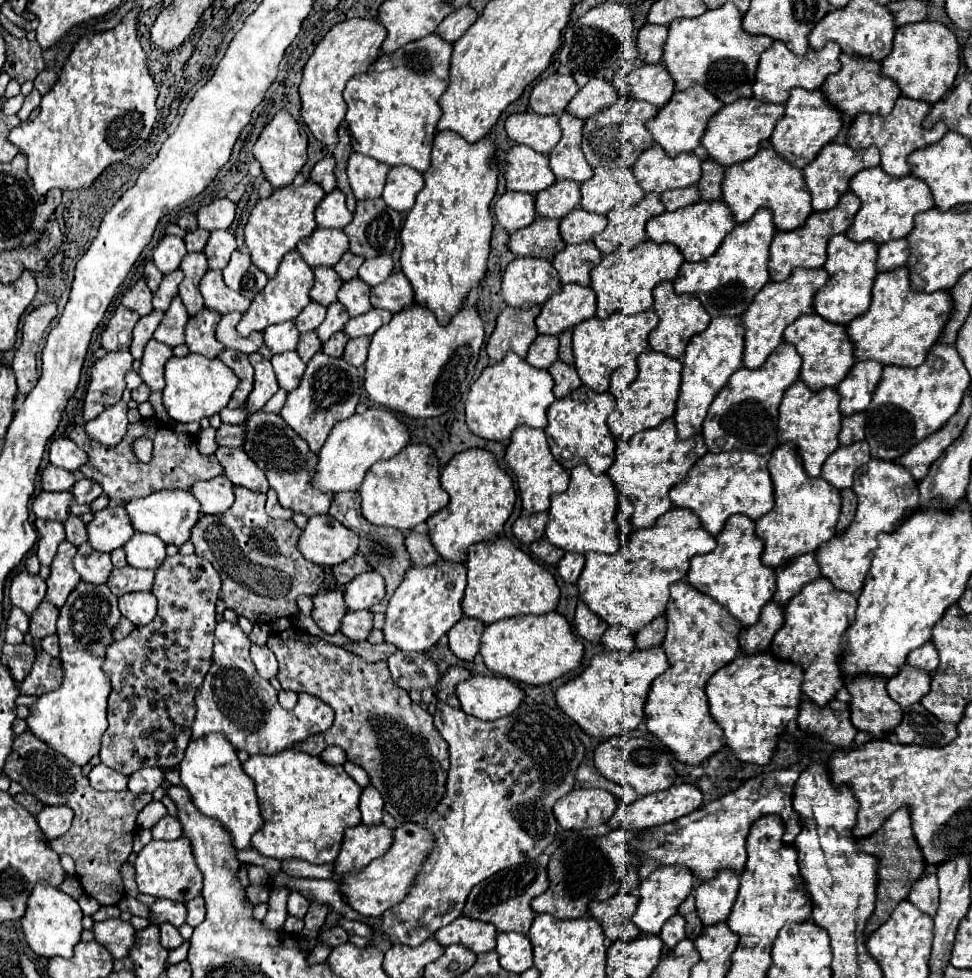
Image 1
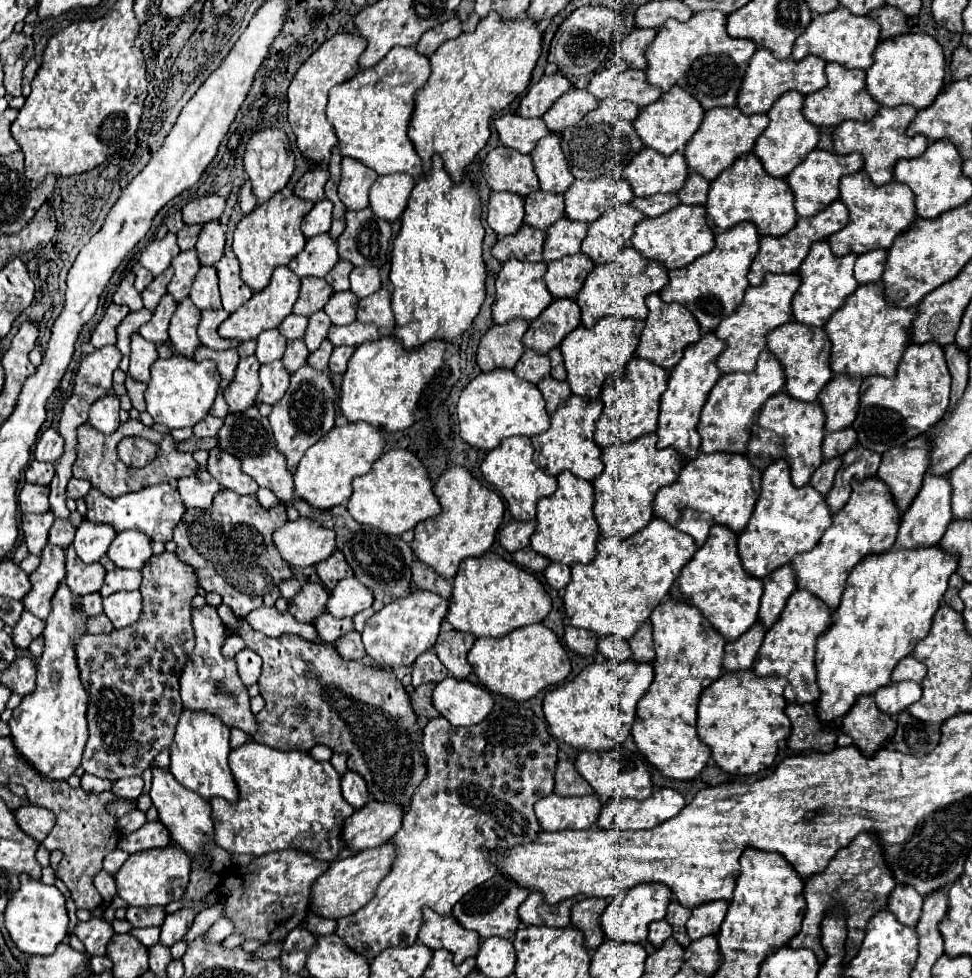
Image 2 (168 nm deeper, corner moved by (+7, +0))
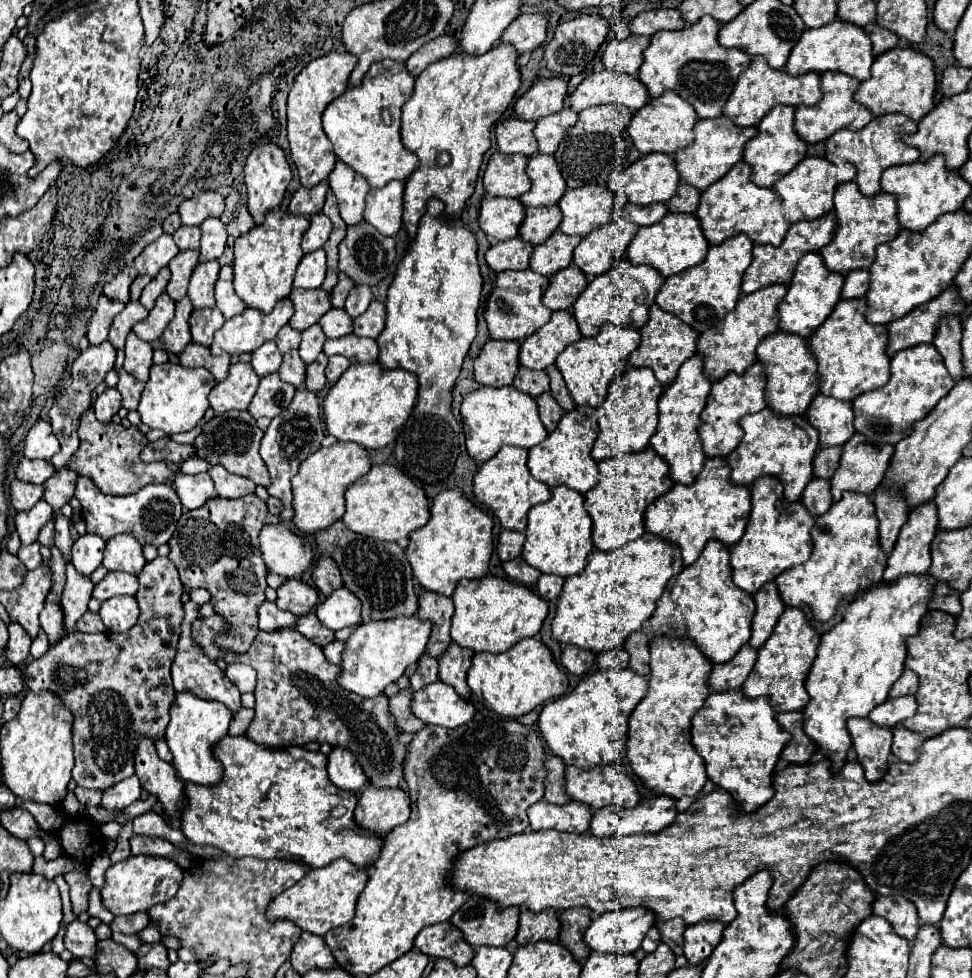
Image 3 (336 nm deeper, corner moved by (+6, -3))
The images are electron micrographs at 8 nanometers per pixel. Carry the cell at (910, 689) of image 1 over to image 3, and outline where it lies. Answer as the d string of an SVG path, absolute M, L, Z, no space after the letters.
M898 696L898 698L888 698L886 702L882 702L880 706L876 706L868 718L874 722L874 724L880 724L880 726L896 726L900 722L904 722L906 718L914 716L916 714L916 698L914 696Z

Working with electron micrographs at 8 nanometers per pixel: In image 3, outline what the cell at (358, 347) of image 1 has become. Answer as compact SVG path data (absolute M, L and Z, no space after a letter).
M330 356L328 366L326 366L326 378L328 378L328 382L334 384L348 366L350 366L348 358L344 358L344 356Z

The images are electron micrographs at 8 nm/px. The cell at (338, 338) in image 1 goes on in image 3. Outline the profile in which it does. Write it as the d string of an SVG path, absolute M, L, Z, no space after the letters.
M324 352L318 354L318 358L308 364L308 370L306 370L306 388L308 390L314 390L314 392L320 392L324 386L326 386L326 378L324 378L324 370L326 370L326 364L328 364L328 356Z

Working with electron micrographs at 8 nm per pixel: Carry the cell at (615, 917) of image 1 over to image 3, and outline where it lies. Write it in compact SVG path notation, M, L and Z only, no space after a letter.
M570 908L560 914L560 936L558 940L570 948L578 962L586 962L590 948L584 942L584 930L592 922L592 912L588 908Z

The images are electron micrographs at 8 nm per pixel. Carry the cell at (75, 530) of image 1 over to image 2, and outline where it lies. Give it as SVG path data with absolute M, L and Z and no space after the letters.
M55 519L53 527L51 527L51 531L49 531L49 543L67 549L67 547L73 543L73 535L75 535L75 527L73 527L69 521Z

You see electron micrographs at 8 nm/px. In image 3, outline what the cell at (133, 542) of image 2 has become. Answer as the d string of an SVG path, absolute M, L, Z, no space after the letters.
M118 534L106 542L102 564L108 570L138 574L146 564L146 558L142 554L142 544L132 534Z

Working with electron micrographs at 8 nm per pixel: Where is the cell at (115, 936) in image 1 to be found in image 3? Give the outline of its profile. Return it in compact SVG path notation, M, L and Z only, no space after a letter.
M74 920L64 936L64 946L66 950L70 950L76 958L94 958L96 956L96 932L94 928L90 928L86 922Z

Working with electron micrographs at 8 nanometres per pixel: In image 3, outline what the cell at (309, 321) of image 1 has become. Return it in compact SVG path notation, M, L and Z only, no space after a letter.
M290 324L282 326L278 336L276 336L276 344L278 344L278 350L284 354L284 352L290 352L294 348L298 348L302 342L302 332L294 330Z

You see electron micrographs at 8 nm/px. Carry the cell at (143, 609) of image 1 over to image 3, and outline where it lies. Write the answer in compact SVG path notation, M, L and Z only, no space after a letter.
M114 596L102 602L102 622L110 632L126 632L138 620L138 602L134 596Z

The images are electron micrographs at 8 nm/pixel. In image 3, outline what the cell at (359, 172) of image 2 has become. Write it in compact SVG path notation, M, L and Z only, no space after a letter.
M338 160L328 182L330 182L330 190L336 194L342 220L348 226L362 222L364 198L370 190L370 184L366 182L366 178Z

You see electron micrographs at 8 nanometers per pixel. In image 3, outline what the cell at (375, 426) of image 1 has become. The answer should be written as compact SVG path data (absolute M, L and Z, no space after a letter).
M336 442L332 446L322 446L314 454L310 454L302 464L298 474L292 478L292 492L294 502L292 508L296 512L294 524L298 530L306 534L314 534L318 530L324 530L332 522L340 520L346 508L344 492L350 484L354 484L358 478L362 478L370 470L370 456L368 450L354 442Z

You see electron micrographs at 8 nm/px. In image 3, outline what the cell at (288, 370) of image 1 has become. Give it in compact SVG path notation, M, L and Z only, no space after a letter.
M278 372L268 374L268 376L260 378L258 392L252 398L248 412L254 418L260 418L260 416L274 418L276 414L280 414L290 404L294 392L296 392L296 388L288 382L282 382Z

